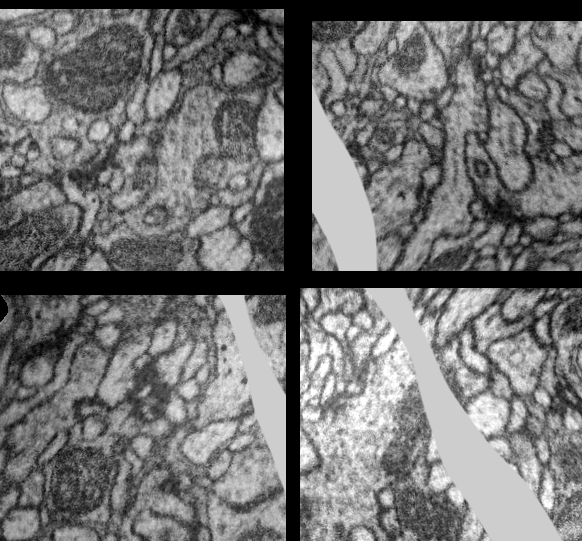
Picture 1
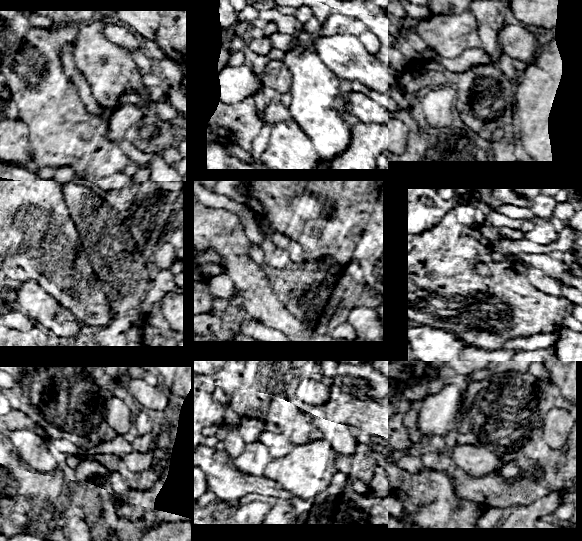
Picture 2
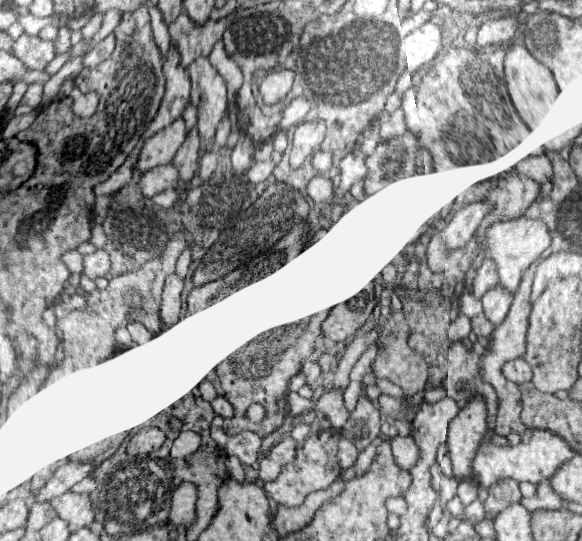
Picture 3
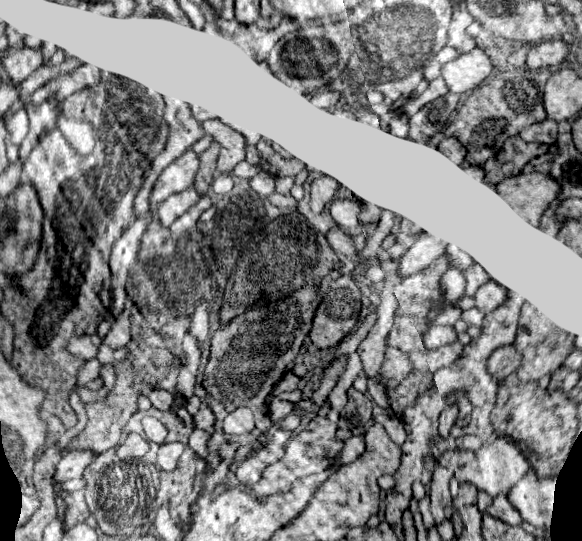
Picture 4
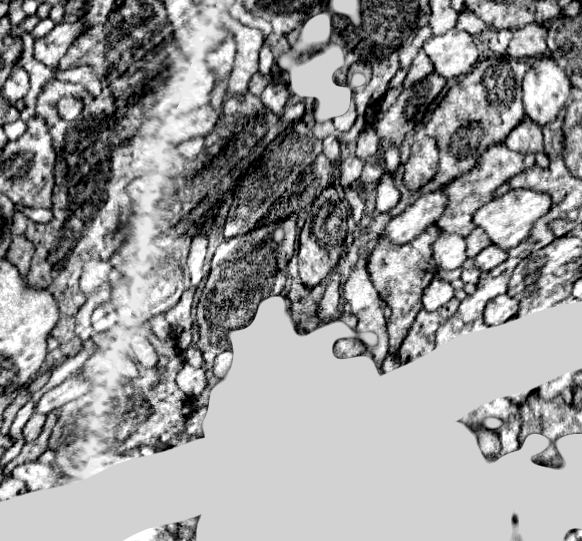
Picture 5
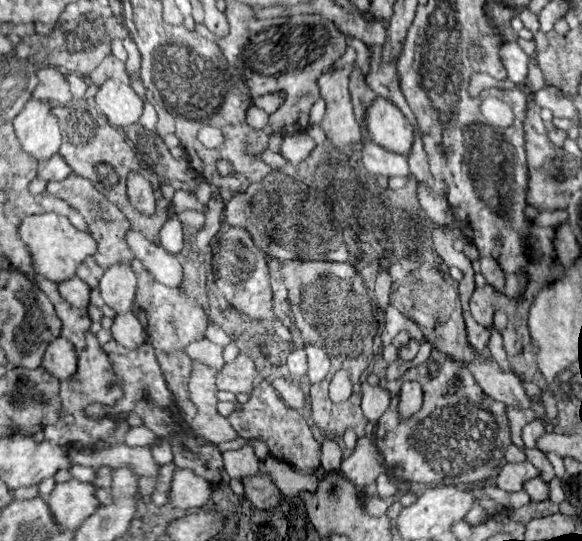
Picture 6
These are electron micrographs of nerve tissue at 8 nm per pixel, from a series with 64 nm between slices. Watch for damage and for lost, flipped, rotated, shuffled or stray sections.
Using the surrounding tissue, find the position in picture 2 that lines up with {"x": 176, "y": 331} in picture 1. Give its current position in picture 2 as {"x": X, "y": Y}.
{"x": 238, "y": 304}

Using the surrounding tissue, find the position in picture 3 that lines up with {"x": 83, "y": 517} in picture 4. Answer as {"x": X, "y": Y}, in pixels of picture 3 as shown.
{"x": 84, "y": 521}

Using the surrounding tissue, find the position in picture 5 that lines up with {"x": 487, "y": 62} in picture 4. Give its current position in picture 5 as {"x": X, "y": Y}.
{"x": 466, "y": 44}

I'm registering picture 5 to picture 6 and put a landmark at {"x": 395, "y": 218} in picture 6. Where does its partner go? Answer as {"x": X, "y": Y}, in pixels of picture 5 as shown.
{"x": 189, "y": 186}

